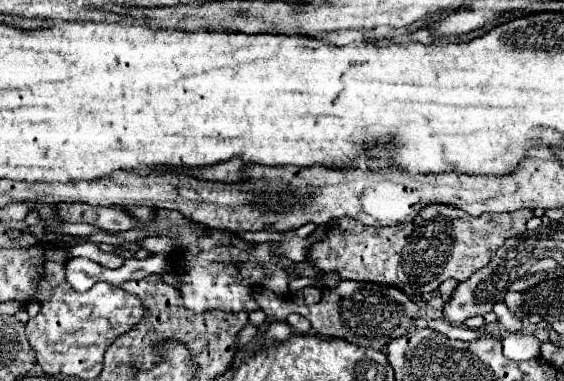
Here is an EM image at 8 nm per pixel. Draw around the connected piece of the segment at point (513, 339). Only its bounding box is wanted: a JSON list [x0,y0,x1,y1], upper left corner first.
[504,333,540,361]

